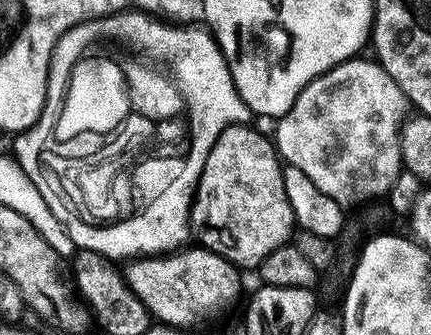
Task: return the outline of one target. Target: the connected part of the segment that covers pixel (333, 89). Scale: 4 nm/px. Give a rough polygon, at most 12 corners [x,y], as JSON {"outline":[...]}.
{"outline":[[363,57],[319,75],[275,150],[344,208],[401,170],[403,91]]}

